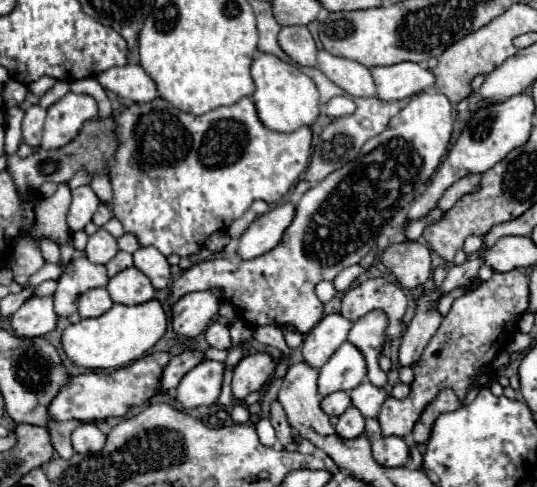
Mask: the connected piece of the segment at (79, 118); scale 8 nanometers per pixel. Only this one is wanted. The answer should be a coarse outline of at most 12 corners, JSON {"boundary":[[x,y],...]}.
{"boundary":[[65,94],[47,108],[43,150],[71,142],[97,116],[87,94]]}

